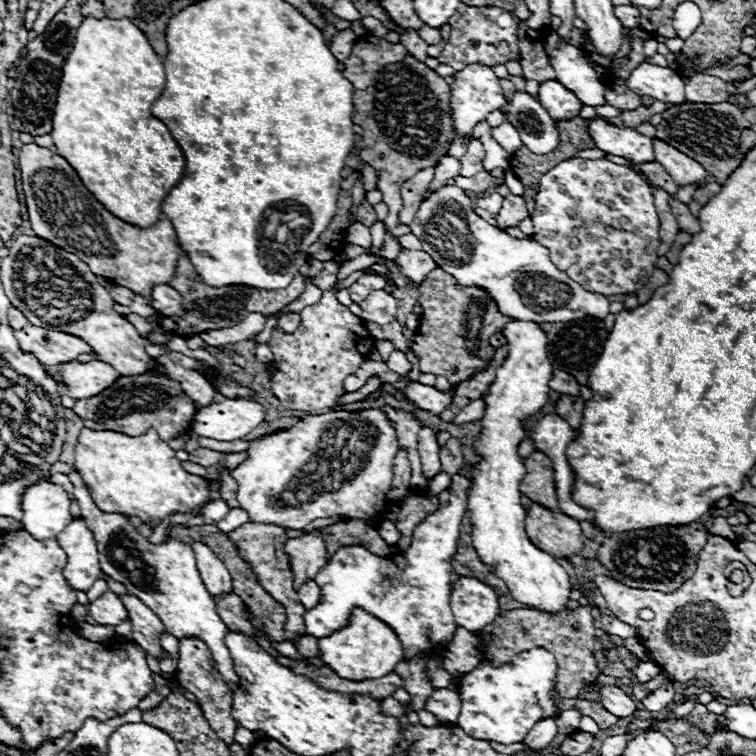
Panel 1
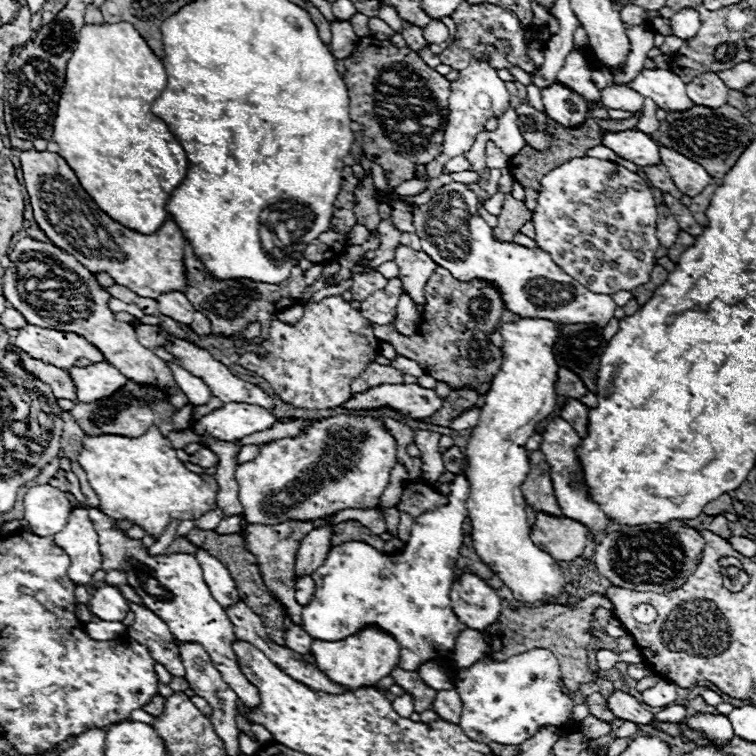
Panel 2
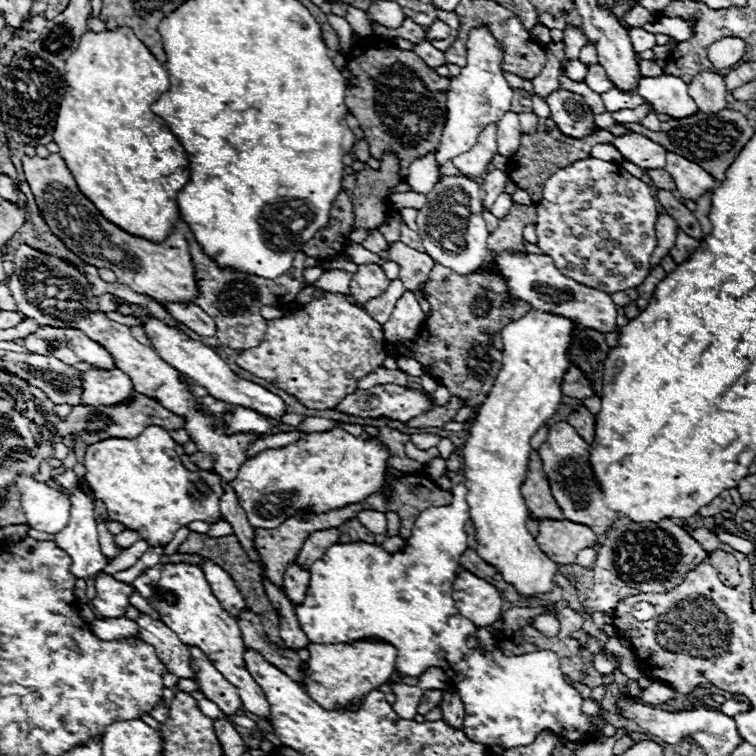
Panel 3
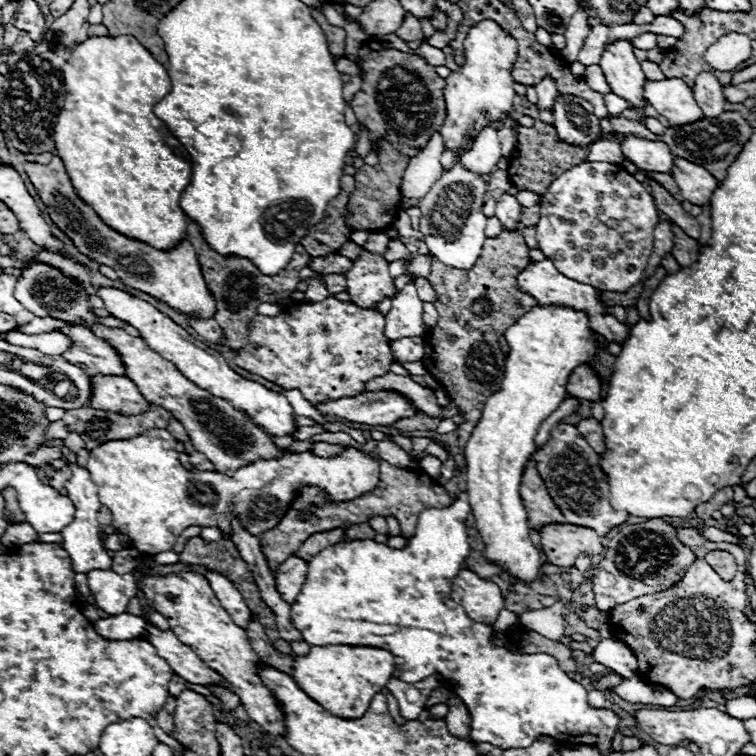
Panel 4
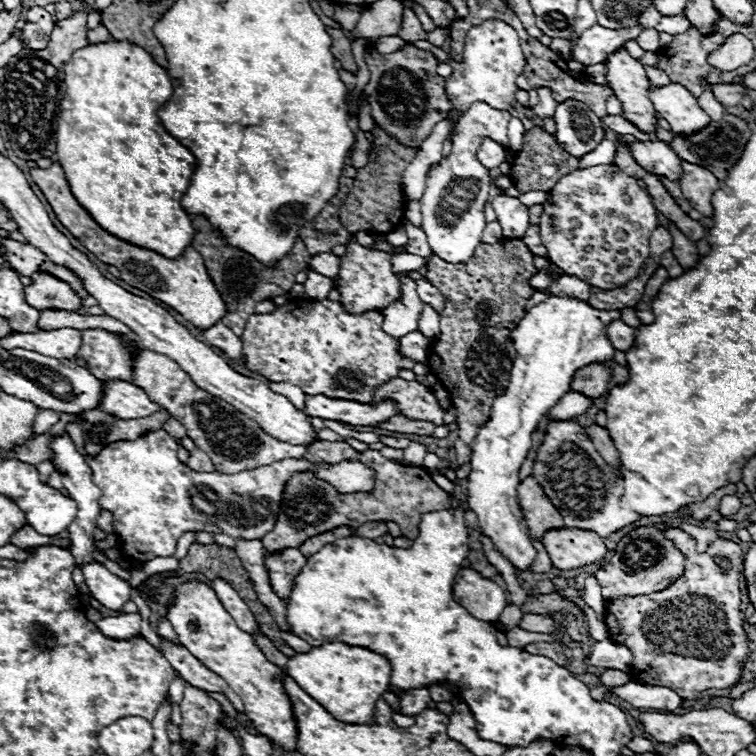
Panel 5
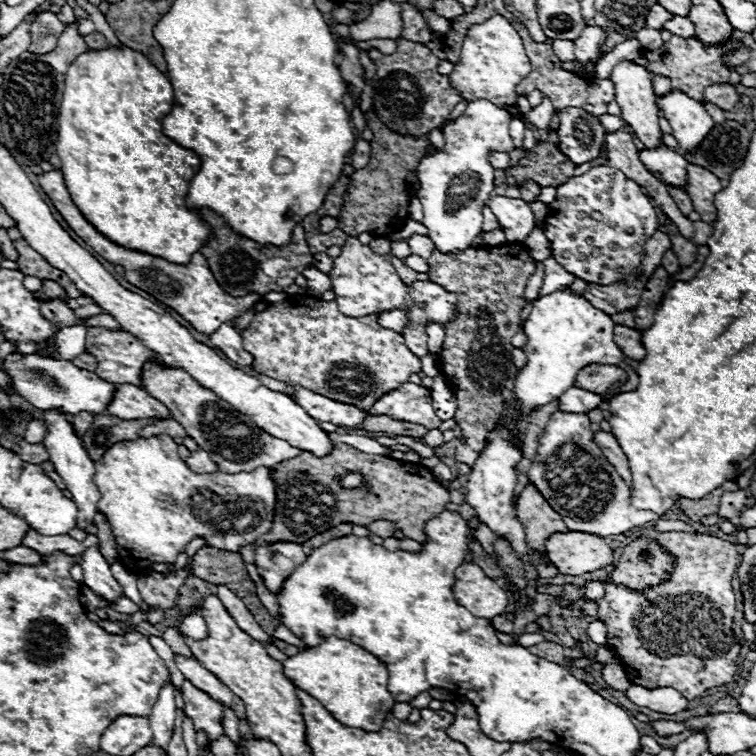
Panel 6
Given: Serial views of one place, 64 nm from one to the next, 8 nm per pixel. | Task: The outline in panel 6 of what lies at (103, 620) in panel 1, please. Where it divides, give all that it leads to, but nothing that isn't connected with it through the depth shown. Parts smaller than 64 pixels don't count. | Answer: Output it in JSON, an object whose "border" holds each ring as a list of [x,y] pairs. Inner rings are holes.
{"border":[[[86,548],[82,552],[82,556],[78,558],[82,570],[84,570],[84,584],[92,590],[98,592],[98,596],[102,596],[104,600],[110,600],[114,604],[114,600],[118,600],[118,596],[124,596],[122,586],[114,580],[114,576],[110,574],[108,562],[104,560],[104,556],[100,554],[98,548]]]}

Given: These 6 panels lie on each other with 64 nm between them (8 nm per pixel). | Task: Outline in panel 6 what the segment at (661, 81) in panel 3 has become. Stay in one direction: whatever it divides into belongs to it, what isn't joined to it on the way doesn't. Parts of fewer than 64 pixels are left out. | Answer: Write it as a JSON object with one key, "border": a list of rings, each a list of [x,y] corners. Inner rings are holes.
{"border":[[[680,90],[656,96],[656,104],[658,110],[662,110],[662,116],[670,122],[672,136],[680,142],[682,150],[694,150],[714,126],[714,120],[704,106]]]}

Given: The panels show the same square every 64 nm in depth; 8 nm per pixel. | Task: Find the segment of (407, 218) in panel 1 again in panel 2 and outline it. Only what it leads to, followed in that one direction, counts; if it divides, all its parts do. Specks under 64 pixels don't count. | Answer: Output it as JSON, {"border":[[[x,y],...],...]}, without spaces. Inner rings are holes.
{"border":[[[472,60],[470,66],[464,68],[450,86],[450,116],[448,116],[448,126],[446,126],[446,134],[444,134],[442,154],[426,166],[428,180],[420,180],[420,178],[406,180],[396,188],[396,194],[418,196],[420,192],[428,190],[430,182],[442,174],[442,166],[446,164],[446,160],[450,160],[454,156],[464,156],[470,150],[470,146],[474,144],[476,134],[484,130],[484,124],[488,122],[488,118],[502,116],[508,108],[510,108],[510,96],[508,96],[504,82],[496,74],[496,68],[492,68],[488,62]]]}

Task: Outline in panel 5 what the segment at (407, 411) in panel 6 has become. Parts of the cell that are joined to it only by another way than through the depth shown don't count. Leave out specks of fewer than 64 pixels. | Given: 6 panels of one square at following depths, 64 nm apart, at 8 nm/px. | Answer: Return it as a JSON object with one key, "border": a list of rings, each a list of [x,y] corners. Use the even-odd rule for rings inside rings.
{"border":[[[394,378],[374,390],[374,400],[392,398],[400,406],[400,414],[414,420],[430,420],[436,426],[444,422],[444,412],[434,396],[434,390],[416,380]]]}

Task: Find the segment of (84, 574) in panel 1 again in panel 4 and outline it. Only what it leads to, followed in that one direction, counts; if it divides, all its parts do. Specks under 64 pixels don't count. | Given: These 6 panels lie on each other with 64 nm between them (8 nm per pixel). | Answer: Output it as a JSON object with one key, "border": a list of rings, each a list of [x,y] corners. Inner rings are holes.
{"border":[[[64,448],[64,456],[66,456],[66,458],[64,458],[66,462],[72,462],[72,464],[70,464],[70,468],[72,468],[72,478],[66,482],[66,490],[68,490],[68,498],[70,498],[70,500],[74,502],[74,506],[76,506],[76,512],[74,512],[74,520],[60,532],[60,534],[62,534],[60,546],[66,548],[66,552],[70,552],[70,558],[72,558],[72,562],[74,562],[74,572],[86,574],[86,572],[90,572],[90,570],[94,570],[94,568],[108,570],[108,568],[112,566],[112,558],[110,558],[108,552],[102,548],[100,536],[98,536],[100,524],[98,524],[96,516],[98,516],[100,506],[102,506],[100,500],[98,500],[98,490],[96,490],[94,482],[90,480],[88,470],[86,470],[86,468],[80,468],[80,466],[76,464],[76,456],[74,456],[68,448]]]}

